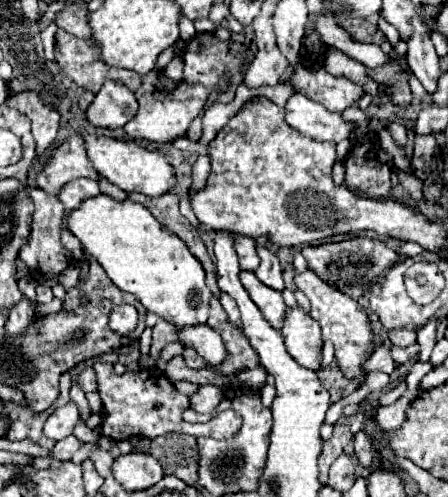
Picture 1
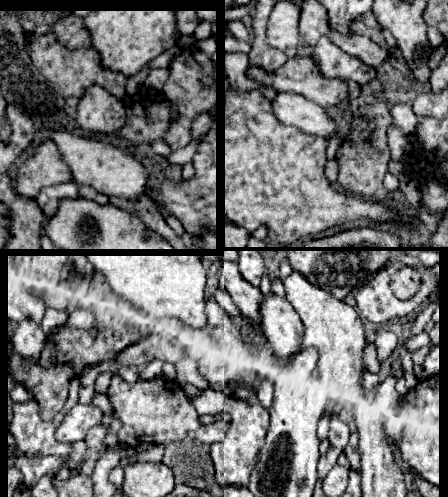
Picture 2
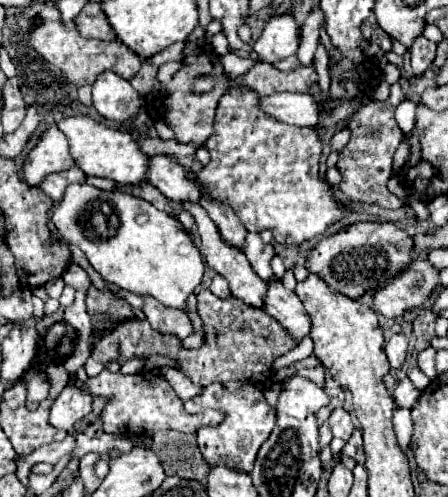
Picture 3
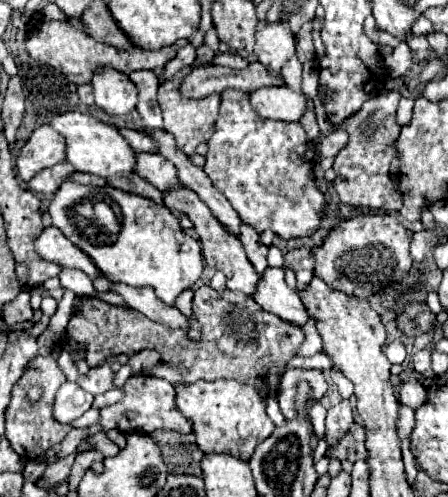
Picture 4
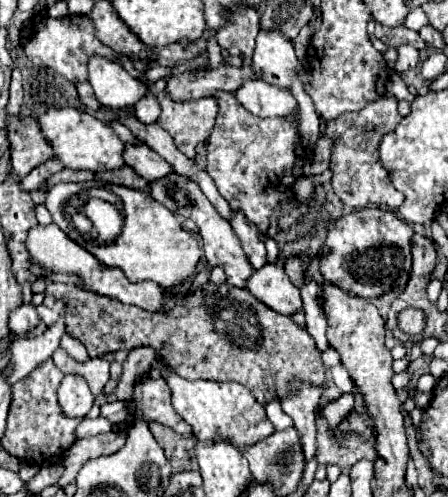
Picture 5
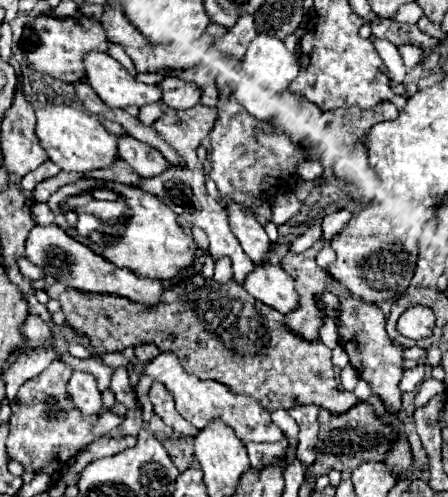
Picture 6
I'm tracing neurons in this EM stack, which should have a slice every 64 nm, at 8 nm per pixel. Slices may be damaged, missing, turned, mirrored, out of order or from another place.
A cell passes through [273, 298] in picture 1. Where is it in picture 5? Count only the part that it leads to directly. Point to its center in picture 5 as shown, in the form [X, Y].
[222, 248]

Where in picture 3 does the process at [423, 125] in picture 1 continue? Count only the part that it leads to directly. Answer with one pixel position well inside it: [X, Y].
[439, 99]

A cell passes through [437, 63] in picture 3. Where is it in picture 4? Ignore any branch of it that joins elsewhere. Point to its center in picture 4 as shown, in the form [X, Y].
[441, 43]

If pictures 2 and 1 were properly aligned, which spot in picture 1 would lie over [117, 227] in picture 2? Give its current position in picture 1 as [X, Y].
[131, 218]

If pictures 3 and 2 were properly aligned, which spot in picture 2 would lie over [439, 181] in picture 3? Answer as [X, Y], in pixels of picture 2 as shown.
[434, 178]

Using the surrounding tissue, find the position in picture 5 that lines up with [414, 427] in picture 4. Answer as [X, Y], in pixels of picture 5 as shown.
[414, 427]

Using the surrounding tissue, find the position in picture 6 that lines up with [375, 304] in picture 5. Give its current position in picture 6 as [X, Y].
[379, 307]

